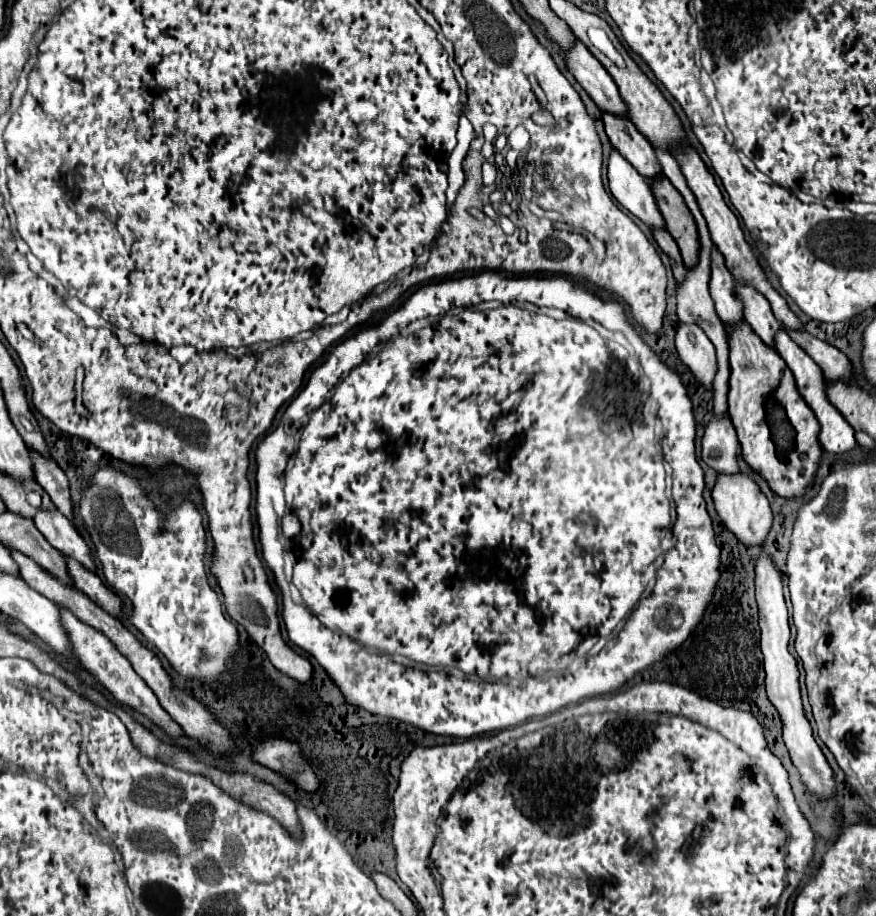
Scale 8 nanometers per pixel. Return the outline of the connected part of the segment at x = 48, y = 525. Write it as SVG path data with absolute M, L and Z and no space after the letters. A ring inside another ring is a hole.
M40 511L34 523L54 549L70 559L76 559L80 565L84 565L84 569L96 573L96 565L88 545L64 515L58 515L58 511Z

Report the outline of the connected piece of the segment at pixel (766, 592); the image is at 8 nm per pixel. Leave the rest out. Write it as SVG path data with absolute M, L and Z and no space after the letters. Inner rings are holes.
M762 555L756 563L756 601L760 609L760 629L762 629L762 639L760 647L764 653L764 669L766 669L766 691L780 711L782 723L784 723L784 743L790 751L790 757L794 765L798 767L802 775L802 783L814 791L818 797L832 797L834 793L834 779L832 779L832 769L822 755L818 743L812 737L812 727L804 717L802 701L800 701L800 687L798 687L798 669L796 661L788 651L788 639L790 639L790 627L788 627L788 611L784 605L784 593L782 593L782 575L772 563L768 555Z

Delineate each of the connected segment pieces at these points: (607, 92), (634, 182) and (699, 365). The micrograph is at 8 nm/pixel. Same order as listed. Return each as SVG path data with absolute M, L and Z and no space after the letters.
M576 41L572 51L568 51L564 59L566 59L570 73L578 79L578 83L586 89L586 93L594 99L594 103L602 111L628 119L628 107L624 105L614 79L596 61L596 57L586 51L584 43Z
M612 151L608 159L608 187L616 201L650 229L666 229L650 183L630 163L624 163L618 151Z
M680 323L676 331L676 349L682 363L694 373L702 387L712 391L712 381L716 375L716 351L700 327Z

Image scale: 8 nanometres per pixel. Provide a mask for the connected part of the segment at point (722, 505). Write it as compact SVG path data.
M738 473L738 475L718 475L716 487L712 491L712 499L714 499L714 507L716 513L720 515L722 523L736 535L736 539L740 543L744 543L746 547L762 547L770 529L772 529L772 511L770 511L770 503L764 497L764 493L758 489L758 485Z

